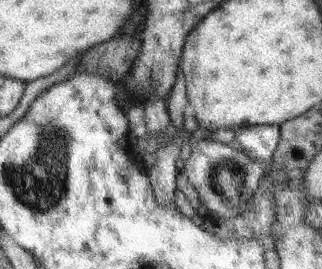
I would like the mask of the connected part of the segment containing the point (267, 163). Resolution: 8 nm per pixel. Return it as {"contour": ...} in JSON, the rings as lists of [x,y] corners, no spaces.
{"contour":[[[245,125],[242,127],[234,127],[233,131],[236,142],[244,148],[245,154],[254,162],[262,160],[265,170],[264,177],[271,172],[271,162],[273,162],[273,154],[275,148],[280,142],[280,129],[278,125]]]}

